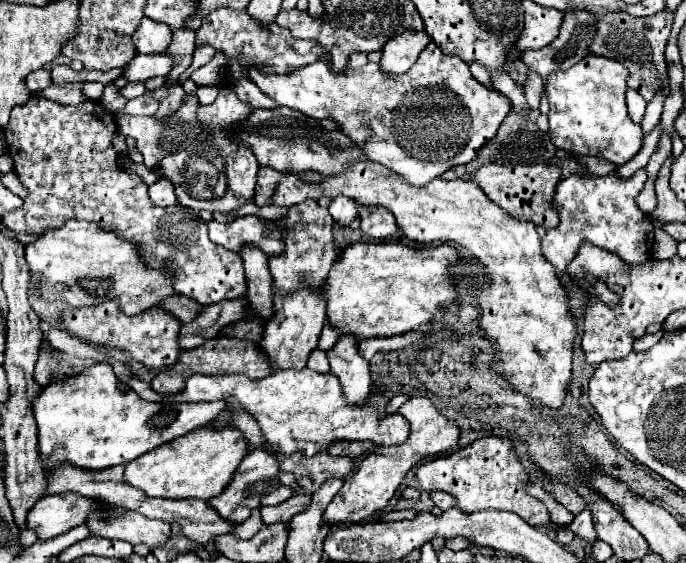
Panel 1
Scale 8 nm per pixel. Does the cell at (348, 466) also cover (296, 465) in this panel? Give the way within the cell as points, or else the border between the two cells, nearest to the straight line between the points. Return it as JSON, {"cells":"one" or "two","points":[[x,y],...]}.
{"cells":"one","points":[[322,467]]}

